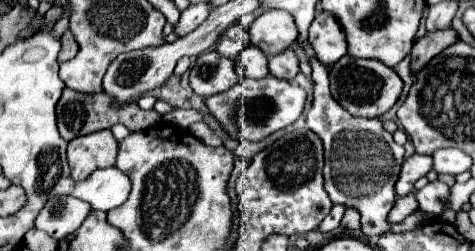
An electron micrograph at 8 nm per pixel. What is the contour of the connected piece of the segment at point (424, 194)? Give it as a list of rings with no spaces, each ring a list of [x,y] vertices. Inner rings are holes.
[[[429,182],[421,190],[415,190],[415,198],[421,210],[441,216],[445,212],[445,198],[449,194],[449,186],[443,182]]]

